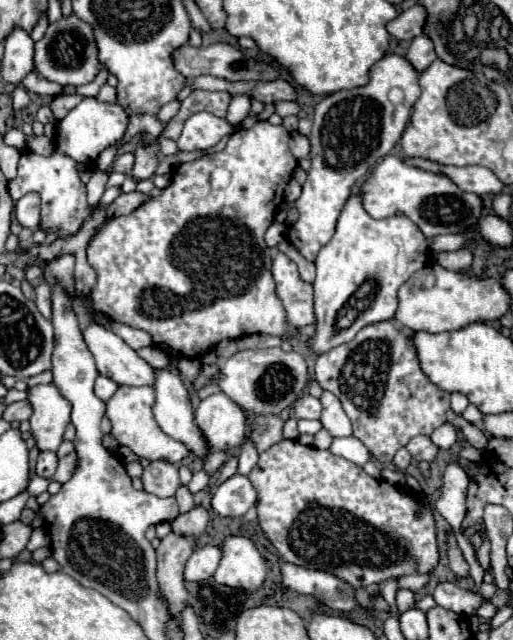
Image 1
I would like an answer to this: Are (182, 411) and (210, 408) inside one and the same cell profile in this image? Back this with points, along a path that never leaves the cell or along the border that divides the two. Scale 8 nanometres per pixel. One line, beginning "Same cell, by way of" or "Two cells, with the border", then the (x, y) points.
Two cells, with the border (195, 410), (196, 424), (198, 425), (199, 431), (202, 431), (202, 434), (206, 437), (207, 445), (212, 450)

